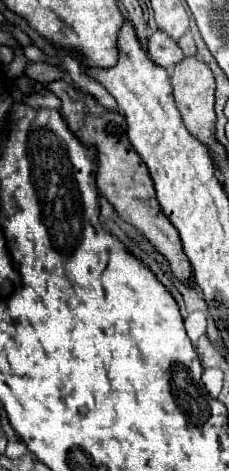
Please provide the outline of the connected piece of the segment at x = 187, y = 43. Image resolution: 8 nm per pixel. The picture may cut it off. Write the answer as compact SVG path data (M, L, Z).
M187 33L181 41L179 41L179 47L183 49L183 55L185 57L195 57L197 55L197 47L195 47L195 41L193 41L193 35Z

